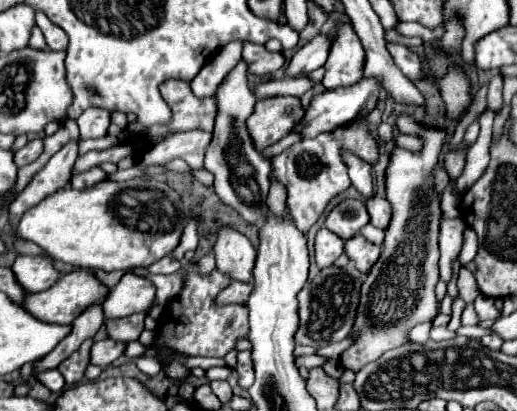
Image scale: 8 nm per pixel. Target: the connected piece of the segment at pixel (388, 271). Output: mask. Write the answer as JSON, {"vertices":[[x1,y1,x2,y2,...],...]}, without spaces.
{"vertices":[[398,116,396,126,404,134,418,134,424,140,422,154,408,150,394,150,386,170,386,196,392,204,394,216,386,230,384,252,362,284,360,306,354,328,360,330,356,342,342,352,344,368,358,372,368,362,378,360,386,350,406,344,406,332,420,324,434,320,438,314,438,300,434,286,438,282,438,222,440,196,434,192,430,170,438,164,444,144,444,132,422,128,410,116]]}

